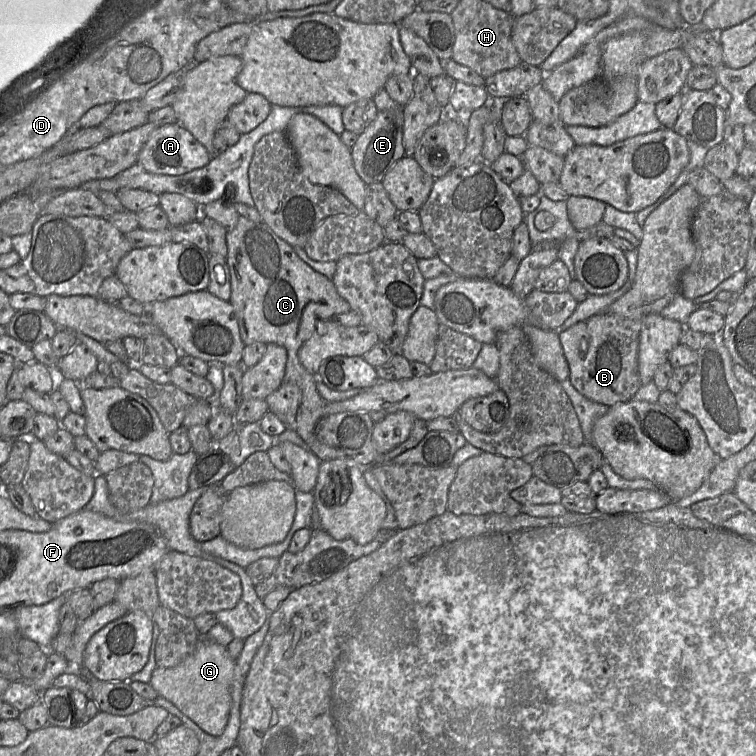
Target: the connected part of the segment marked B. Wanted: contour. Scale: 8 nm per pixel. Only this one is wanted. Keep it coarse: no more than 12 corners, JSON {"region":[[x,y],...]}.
{"region":[[600,313],[559,332],[587,399],[633,399],[641,320]]}

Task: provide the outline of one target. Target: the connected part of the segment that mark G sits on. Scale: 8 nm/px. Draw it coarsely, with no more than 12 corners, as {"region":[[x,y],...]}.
{"region":[[201,638],[149,684],[204,732],[229,720],[235,664]]}

